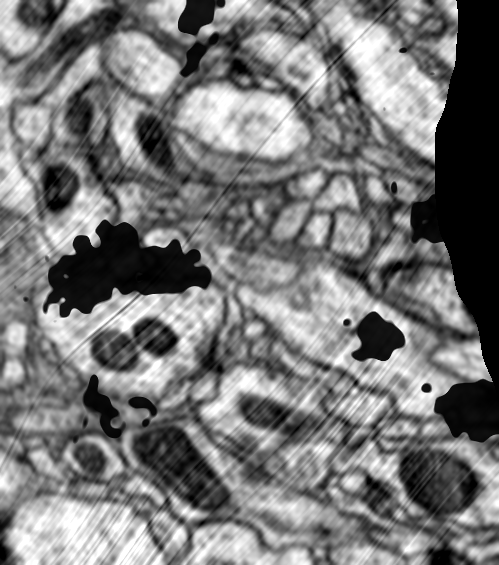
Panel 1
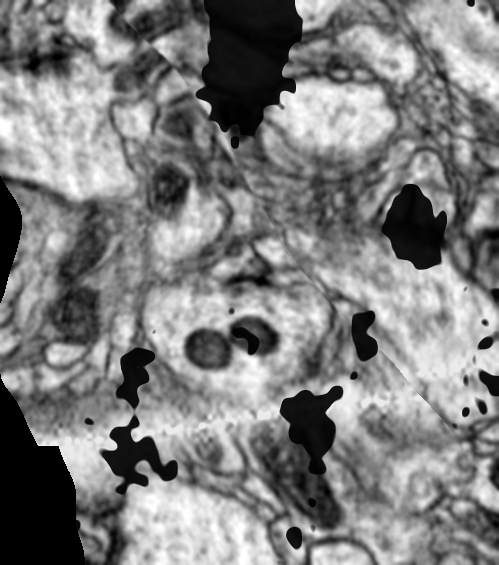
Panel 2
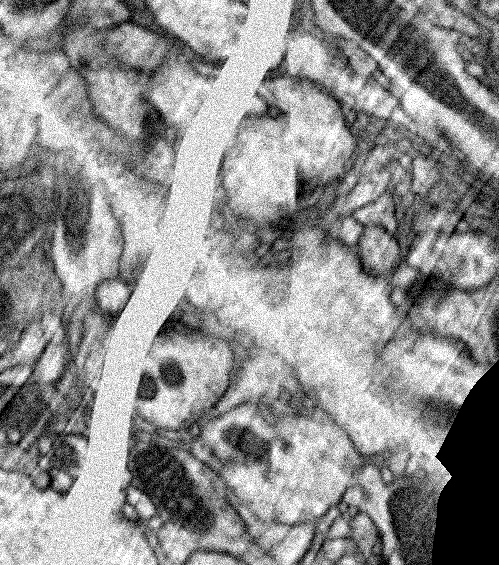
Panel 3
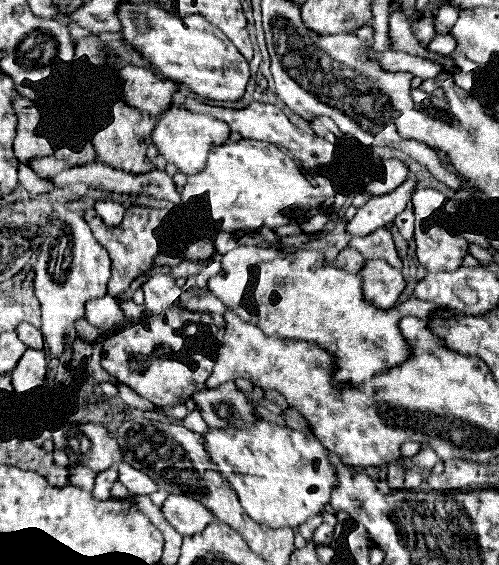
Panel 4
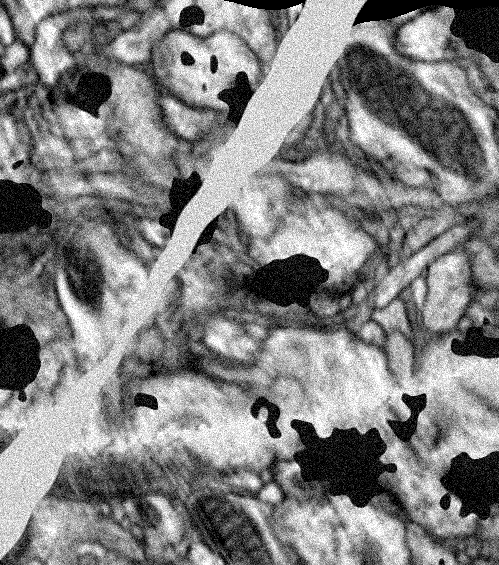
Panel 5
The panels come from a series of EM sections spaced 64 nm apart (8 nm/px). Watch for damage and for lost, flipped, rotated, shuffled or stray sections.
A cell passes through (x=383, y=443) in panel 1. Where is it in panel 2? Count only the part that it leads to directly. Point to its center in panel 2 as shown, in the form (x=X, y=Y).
(x=486, y=449)

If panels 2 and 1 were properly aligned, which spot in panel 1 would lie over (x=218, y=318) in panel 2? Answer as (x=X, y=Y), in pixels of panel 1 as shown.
(x=121, y=319)

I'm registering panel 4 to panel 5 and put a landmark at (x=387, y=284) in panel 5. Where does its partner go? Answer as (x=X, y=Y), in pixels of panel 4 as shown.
(x=371, y=213)

